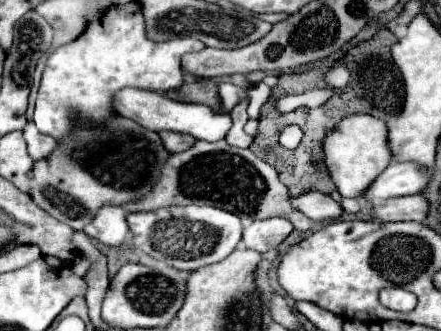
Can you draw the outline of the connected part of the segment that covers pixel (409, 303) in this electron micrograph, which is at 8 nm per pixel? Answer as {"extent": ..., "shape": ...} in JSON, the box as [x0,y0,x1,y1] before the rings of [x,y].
{"extent":[379,285,417,312],"shape":[[[397,285],[382,289],[379,293],[379,299],[382,305],[399,312],[412,311],[417,304],[415,294]]]}

